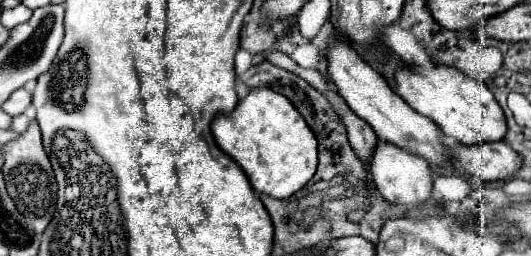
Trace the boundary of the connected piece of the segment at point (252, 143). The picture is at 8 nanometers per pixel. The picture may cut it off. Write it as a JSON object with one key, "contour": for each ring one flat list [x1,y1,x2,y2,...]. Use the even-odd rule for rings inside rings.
{"contour":[[267,87,249,89,231,113,219,113,211,131,219,149,243,167,251,187,277,199,297,193,317,169,317,141,299,111,279,93]]}

